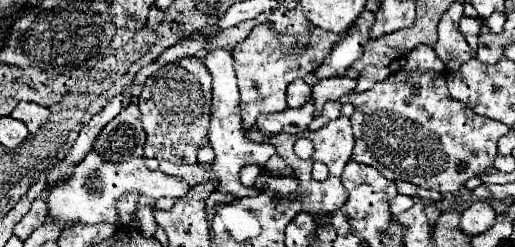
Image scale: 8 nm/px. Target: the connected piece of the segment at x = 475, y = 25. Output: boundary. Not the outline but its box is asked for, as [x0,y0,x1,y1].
[459,17,483,51]

